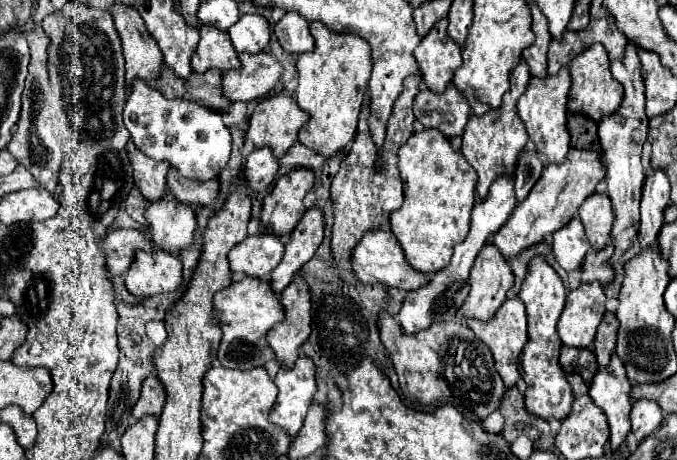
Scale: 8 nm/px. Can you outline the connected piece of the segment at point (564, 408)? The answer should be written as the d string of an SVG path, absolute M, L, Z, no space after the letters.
M533 258L531 266L527 266L527 278L523 280L523 286L519 290L519 298L523 300L527 308L527 344L521 352L521 376L527 384L525 390L525 406L531 414L541 418L559 418L563 420L573 404L573 392L565 378L563 368L559 366L559 350L561 340L557 336L557 320L565 306L565 288L559 278L559 274L543 262L543 258Z

